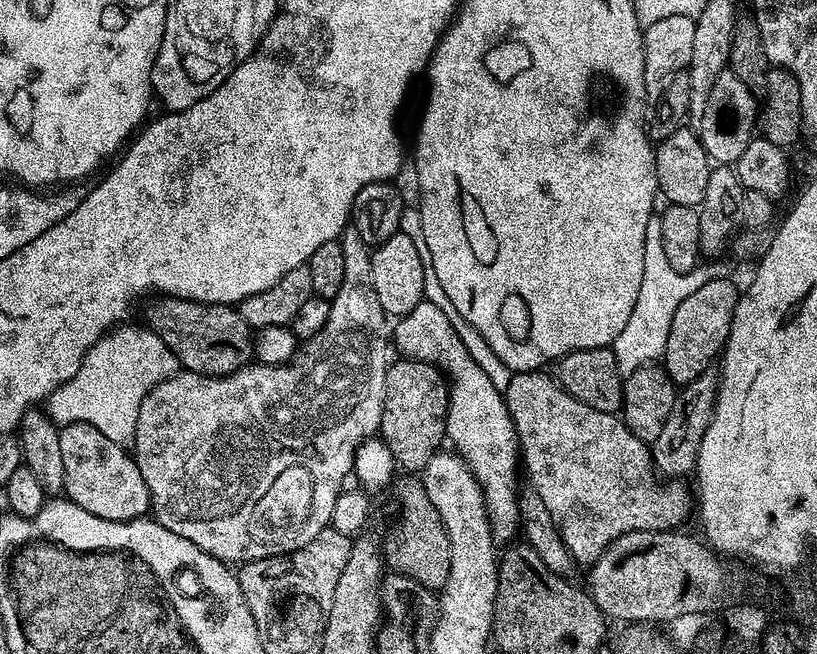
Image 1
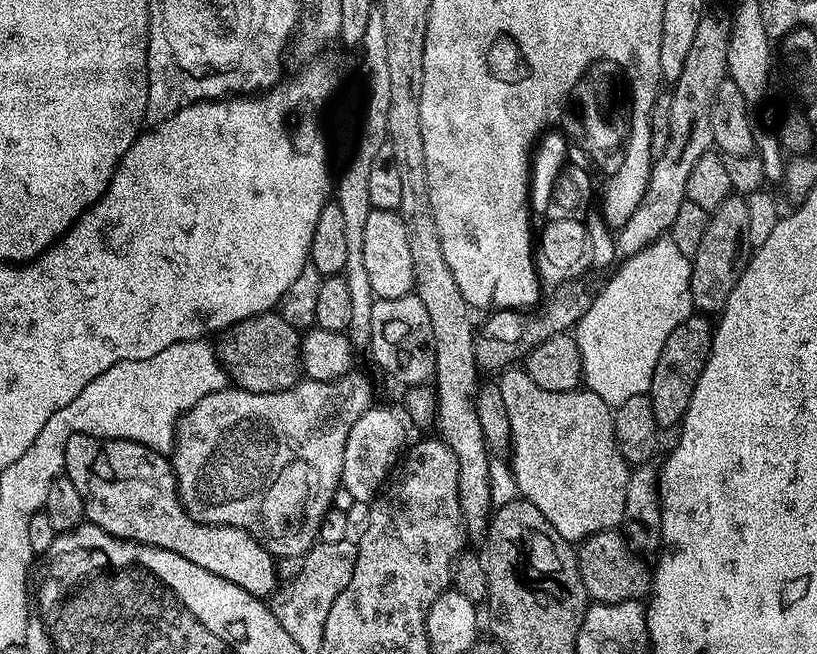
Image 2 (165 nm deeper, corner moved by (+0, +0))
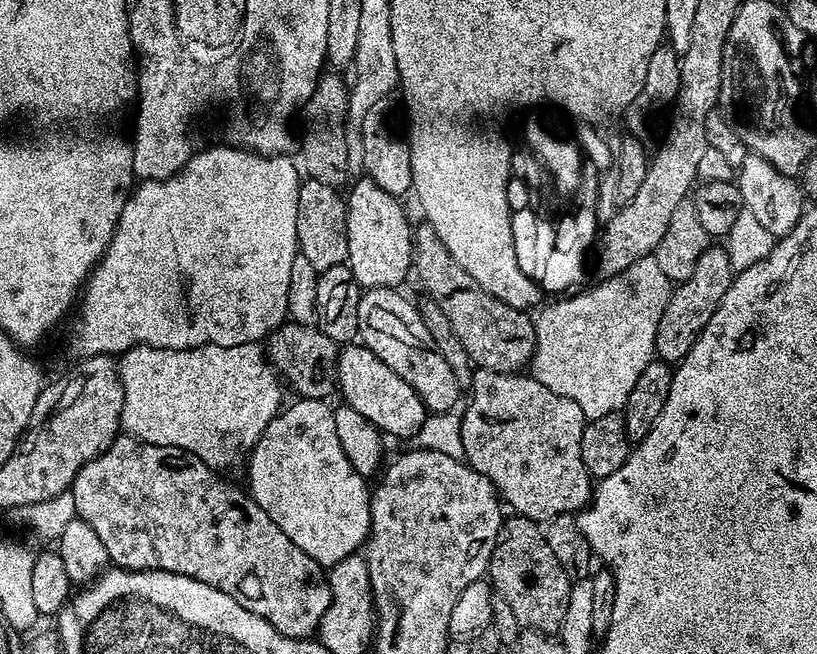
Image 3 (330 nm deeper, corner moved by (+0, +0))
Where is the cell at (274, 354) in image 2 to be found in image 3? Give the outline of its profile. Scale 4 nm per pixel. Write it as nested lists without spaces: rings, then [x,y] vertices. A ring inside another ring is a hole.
[[[285,322],[267,337],[266,352],[274,361],[277,373],[287,383],[288,380],[292,383],[297,397],[305,400],[323,400],[331,397],[331,392],[337,391],[341,349],[336,341],[331,340],[319,327]]]

